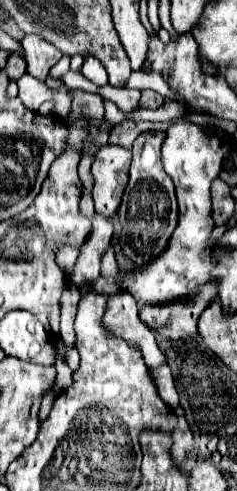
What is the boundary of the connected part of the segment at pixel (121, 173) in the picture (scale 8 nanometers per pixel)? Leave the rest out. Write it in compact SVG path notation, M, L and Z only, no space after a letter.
M105 145L95 153L91 165L93 175L91 195L95 201L97 215L111 217L117 211L129 179L129 163L131 151L117 145Z

